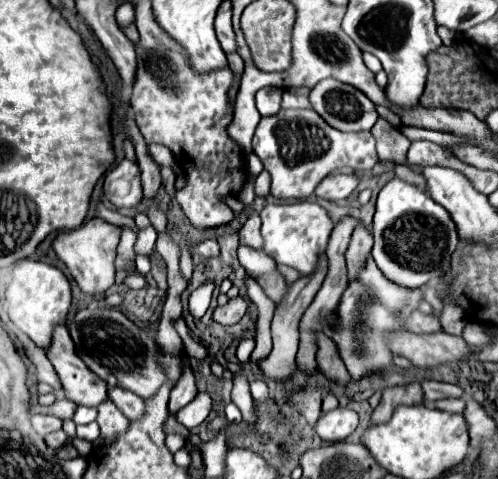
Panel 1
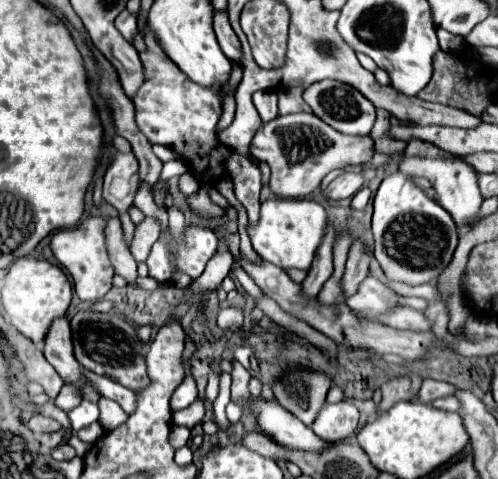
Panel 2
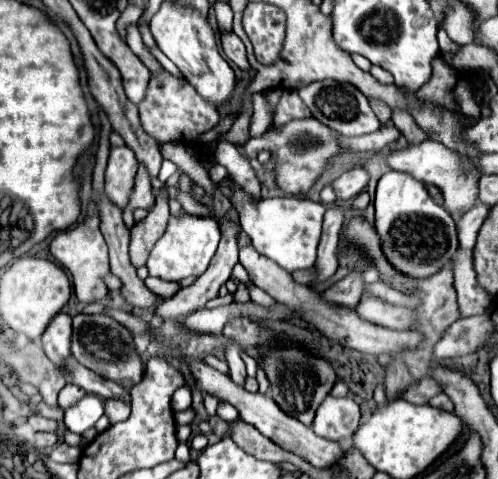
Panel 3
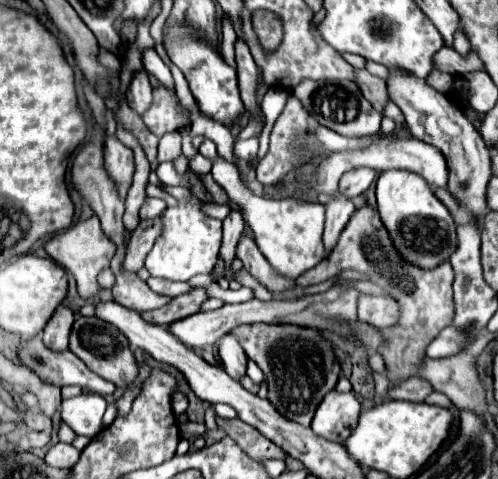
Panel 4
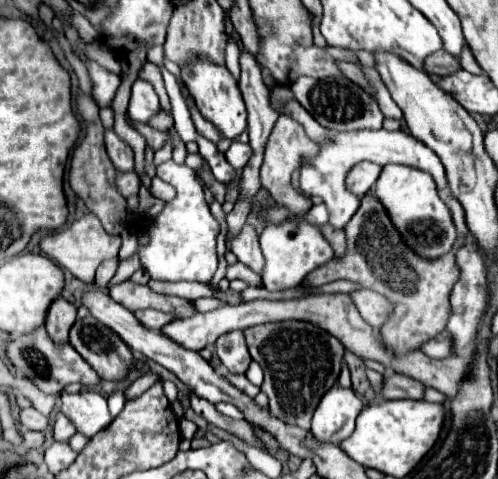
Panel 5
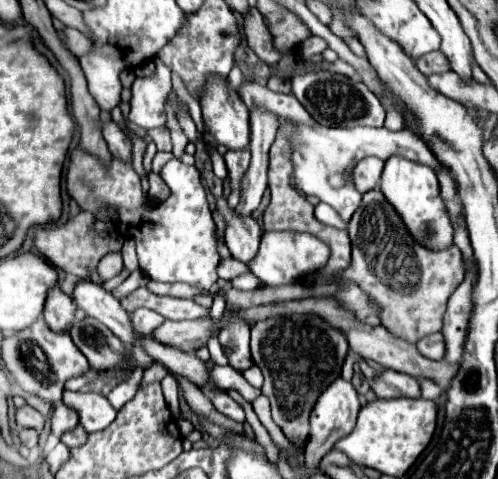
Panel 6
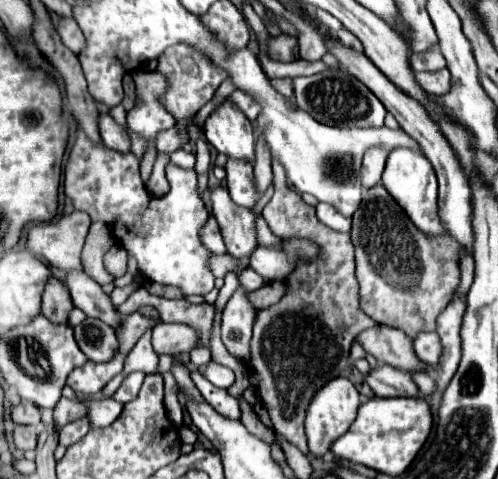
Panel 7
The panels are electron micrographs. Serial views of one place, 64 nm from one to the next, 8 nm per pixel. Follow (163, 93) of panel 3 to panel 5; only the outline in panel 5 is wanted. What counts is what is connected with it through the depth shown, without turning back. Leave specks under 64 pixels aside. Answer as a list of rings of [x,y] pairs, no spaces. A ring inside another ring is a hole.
[[[160,108],[158,116],[154,116],[154,120],[148,120],[148,126],[156,128],[156,130],[160,130],[160,132],[168,132],[168,130],[172,128],[172,124],[174,124],[174,118],[172,118],[172,114],[170,114],[168,110],[164,110],[164,108]]]

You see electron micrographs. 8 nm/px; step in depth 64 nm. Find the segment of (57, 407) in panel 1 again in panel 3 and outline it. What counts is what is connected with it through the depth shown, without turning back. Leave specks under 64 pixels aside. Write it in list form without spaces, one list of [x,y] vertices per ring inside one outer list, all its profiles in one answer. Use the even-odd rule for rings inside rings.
[[[66,384],[66,386],[60,390],[58,406],[60,406],[60,408],[68,408],[68,406],[76,404],[76,402],[85,395],[86,392],[82,390],[82,388],[76,386],[76,384]]]

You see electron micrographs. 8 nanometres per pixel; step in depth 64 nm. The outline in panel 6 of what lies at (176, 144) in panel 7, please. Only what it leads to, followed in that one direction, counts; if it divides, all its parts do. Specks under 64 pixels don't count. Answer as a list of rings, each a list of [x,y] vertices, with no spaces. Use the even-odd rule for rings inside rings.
[[[152,128],[152,130],[146,130],[146,132],[154,140],[154,144],[156,144],[158,150],[170,150],[172,148],[168,128]]]

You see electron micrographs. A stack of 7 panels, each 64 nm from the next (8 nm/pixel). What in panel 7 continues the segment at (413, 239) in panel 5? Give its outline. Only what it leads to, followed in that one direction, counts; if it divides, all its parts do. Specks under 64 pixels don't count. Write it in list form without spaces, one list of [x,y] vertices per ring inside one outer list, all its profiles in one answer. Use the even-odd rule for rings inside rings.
[[[408,148],[392,150],[388,154],[386,168],[384,168],[384,174],[382,174],[382,186],[388,190],[388,194],[400,206],[404,206],[404,212],[408,214],[412,224],[416,224],[416,228],[420,228],[420,232],[426,232],[428,238],[448,234],[448,232],[444,232],[444,224],[440,224],[440,216],[438,216],[438,182],[436,182],[434,168],[432,168],[432,164],[428,162],[426,156],[422,156],[418,152],[412,152]]]

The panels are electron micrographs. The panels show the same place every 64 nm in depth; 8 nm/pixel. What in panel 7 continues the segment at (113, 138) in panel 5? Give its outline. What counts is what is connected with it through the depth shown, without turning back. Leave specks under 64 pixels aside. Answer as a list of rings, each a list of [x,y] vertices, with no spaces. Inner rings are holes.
[[[110,114],[100,116],[100,136],[102,136],[102,142],[110,150],[116,150],[122,154],[130,152],[130,138],[128,138],[126,130],[120,124],[116,124]]]

